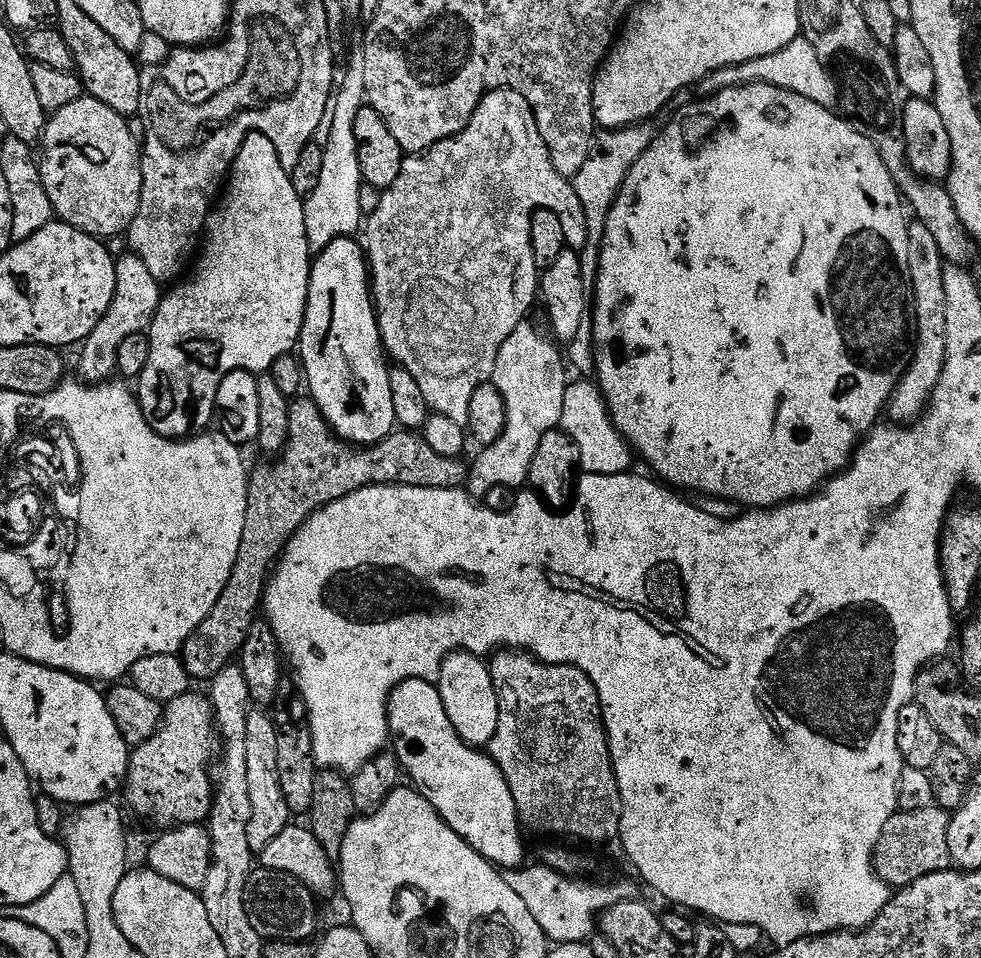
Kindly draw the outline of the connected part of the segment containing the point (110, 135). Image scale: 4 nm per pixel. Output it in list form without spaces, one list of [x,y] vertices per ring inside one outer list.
[[[85,94],[78,102],[70,102],[70,106],[62,106],[62,110],[51,113],[38,144],[38,163],[46,198],[50,198],[52,212],[59,223],[69,224],[97,238],[127,233],[142,198],[142,144],[130,134],[129,121],[110,110],[106,102],[98,102]]]

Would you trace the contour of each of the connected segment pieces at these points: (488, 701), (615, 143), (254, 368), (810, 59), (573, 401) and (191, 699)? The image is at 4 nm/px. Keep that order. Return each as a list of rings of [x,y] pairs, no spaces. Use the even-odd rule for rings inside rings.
[[[452,652],[442,662],[438,687],[446,718],[450,718],[460,737],[473,746],[491,745],[500,717],[500,699],[494,686],[491,667],[472,652]]]
[[[647,123],[629,125],[626,129],[599,129],[591,142],[590,157],[573,178],[575,188],[582,208],[586,214],[587,241],[580,251],[580,265],[582,266],[583,286],[592,296],[596,293],[597,274],[600,269],[601,246],[604,245],[606,218],[612,209],[613,202],[620,192],[626,174],[655,140],[655,129]]]
[[[252,130],[244,136],[222,203],[208,214],[203,239],[196,280],[177,283],[177,288],[161,299],[152,318],[146,333],[150,358],[138,378],[138,399],[146,422],[168,440],[183,440],[213,423],[218,386],[226,374],[239,368],[253,374],[267,373],[275,360],[297,347],[300,339],[313,261],[306,238],[304,200],[294,190],[289,169],[282,166],[274,142],[266,134]]]
[[[797,38],[774,54],[754,58],[745,64],[734,64],[731,68],[719,68],[713,73],[712,78],[703,81],[702,88],[705,88],[703,90],[705,93],[711,94],[720,92],[723,88],[733,88],[736,84],[755,83],[774,84],[779,88],[786,88],[796,94],[802,94],[802,98],[810,98],[810,102],[818,102],[824,108],[835,109],[840,98],[836,79],[828,73],[826,66],[822,66],[814,46],[810,46],[810,42],[806,42],[803,38]]]
[[[578,378],[571,381],[562,404],[561,429],[568,433],[579,448],[579,467],[587,475],[625,475],[631,468],[633,451],[626,439],[616,429],[599,387],[589,379]]]
[[[189,690],[186,694],[174,698],[164,705],[164,720],[160,723],[158,731],[149,740],[131,749],[126,777],[129,806],[142,819],[153,820],[154,823],[161,824],[159,827],[164,830],[182,824],[199,824],[207,821],[212,812],[214,795],[214,780],[210,775],[210,769],[213,767],[217,752],[218,724],[214,719],[211,699],[207,695],[199,696],[196,690]]]

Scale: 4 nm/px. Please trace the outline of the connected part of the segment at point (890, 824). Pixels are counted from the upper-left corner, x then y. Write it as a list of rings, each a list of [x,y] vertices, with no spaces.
[[[939,806],[909,812],[896,811],[884,823],[882,838],[878,838],[878,846],[872,855],[876,880],[903,886],[926,874],[945,871],[952,864],[950,842],[946,842],[949,819],[949,813]]]

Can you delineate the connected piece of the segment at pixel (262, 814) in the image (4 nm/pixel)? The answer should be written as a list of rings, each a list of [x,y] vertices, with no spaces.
[[[264,710],[249,711],[246,718],[246,782],[250,782],[250,826],[246,826],[246,838],[250,838],[252,853],[259,854],[290,823],[282,782],[278,778],[278,734],[271,715]]]

